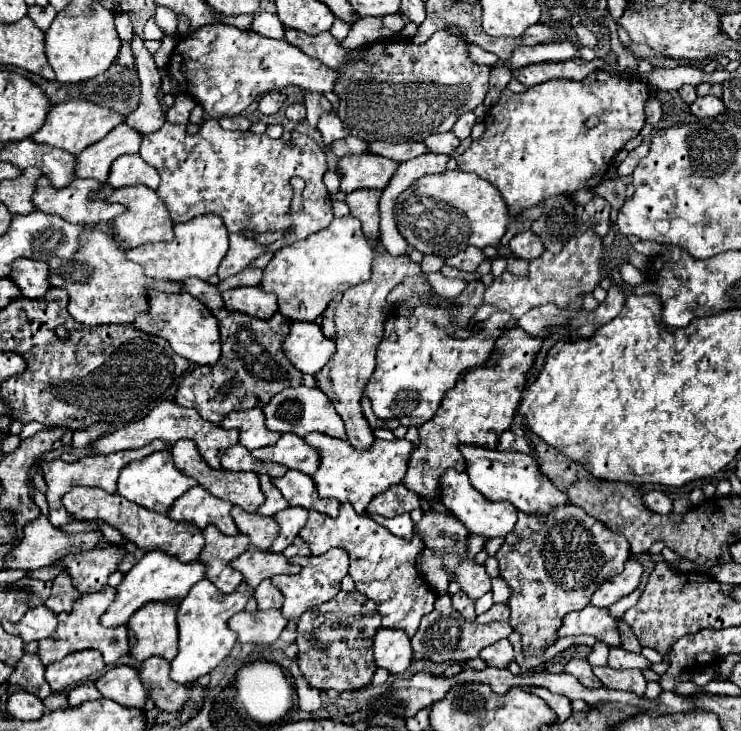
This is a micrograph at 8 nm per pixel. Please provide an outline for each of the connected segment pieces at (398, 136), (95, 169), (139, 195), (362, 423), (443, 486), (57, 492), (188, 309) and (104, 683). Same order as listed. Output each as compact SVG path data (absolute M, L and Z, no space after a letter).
M288 28L286 42L340 72L334 88L340 96L338 116L352 136L366 142L422 142L428 134L448 132L456 118L482 104L488 92L490 68L474 64L468 58L466 44L446 30L436 32L420 46L412 42L376 42L358 50L366 60L352 64L346 62L348 50L330 32L310 36Z
M126 124L118 126L116 130L112 130L112 134L104 136L100 142L92 144L90 148L82 150L80 156L76 156L74 176L100 180L104 184L108 178L110 164L122 154L138 152L140 142L142 142L142 136L136 130L132 130Z
M140 184L124 186L124 188L118 188L116 192L112 192L112 196L108 196L106 200L126 206L126 212L112 220L112 226L114 226L112 236L116 236L116 242L120 244L122 250L132 250L140 244L148 244L148 242L168 242L174 238L174 222L170 220L170 214L164 206L164 202L148 186L140 186Z
M380 252L376 254L372 278L368 282L360 282L360 286L348 288L342 294L340 302L330 302L328 308L324 310L322 330L328 338L336 342L336 352L332 360L320 372L314 374L316 388L324 390L324 394L332 400L336 412L344 420L348 442L356 450L364 450L372 446L372 442L376 440L368 420L364 418L360 400L362 400L366 382L370 380L374 372L374 354L376 354L378 342L382 340L384 322L392 314L392 310L386 308L386 296L394 286L398 286L400 282L404 282L408 276L414 276L414 274L420 274L420 266L414 264L408 258L408 254L392 256L388 252Z
M446 470L440 478L440 500L442 504L456 516L460 518L460 522L464 522L464 526L468 528L468 532L472 534L480 534L486 538L496 538L496 536L506 536L508 532L512 532L516 518L518 518L518 510L502 500L502 502L490 502L488 498L484 498L468 480L466 472L456 472L456 470Z
M156 440L156 442L150 442L148 446L144 448L138 448L138 450L128 450L128 452L114 452L114 454L108 454L108 456L84 456L80 458L76 464L66 464L62 460L40 461L39 465L44 472L44 480L46 480L46 500L48 500L48 506L50 506L50 524L56 526L56 528L64 526L64 524L74 522L72 516L68 515L68 512L62 506L62 498L64 494L72 488L72 486L96 486L96 488L102 488L106 490L108 494L116 492L116 480L118 480L118 474L120 470L130 464L132 460L142 460L144 456L156 452L156 450L164 450L164 442Z
M148 290L148 312L138 314L132 322L136 330L146 334L156 334L158 338L168 340L172 350L180 354L182 358L188 358L194 364L216 364L220 358L220 334L218 334L218 322L212 318L208 308L198 302L188 292L180 294L166 294L158 290Z
M130 666L110 668L102 678L96 680L96 688L100 690L102 698L114 700L128 708L144 708L148 698L148 690L140 682L138 670Z

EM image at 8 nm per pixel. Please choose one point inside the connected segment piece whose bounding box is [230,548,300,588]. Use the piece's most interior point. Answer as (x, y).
(255, 565)

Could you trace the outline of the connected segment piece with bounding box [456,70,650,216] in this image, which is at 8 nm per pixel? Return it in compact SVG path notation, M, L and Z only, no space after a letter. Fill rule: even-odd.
M594 70L582 82L548 80L528 88L524 94L512 94L506 88L500 96L500 102L492 106L484 118L486 130L482 138L478 142L474 140L470 148L456 158L458 170L474 172L484 180L490 180L490 184L500 190L510 216L518 216L546 198L566 192L572 194L582 188L594 188L604 180L614 156L644 128L644 104L648 96L650 92L646 82L630 80L624 74L610 74L602 70ZM590 116L598 116L600 122L588 130L584 120Z

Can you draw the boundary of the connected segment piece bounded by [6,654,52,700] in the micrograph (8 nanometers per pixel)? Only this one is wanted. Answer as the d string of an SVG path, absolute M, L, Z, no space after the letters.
M24 654L6 684L8 686L22 686L26 692L36 694L42 700L52 694L48 682L44 680L44 666L36 654Z

